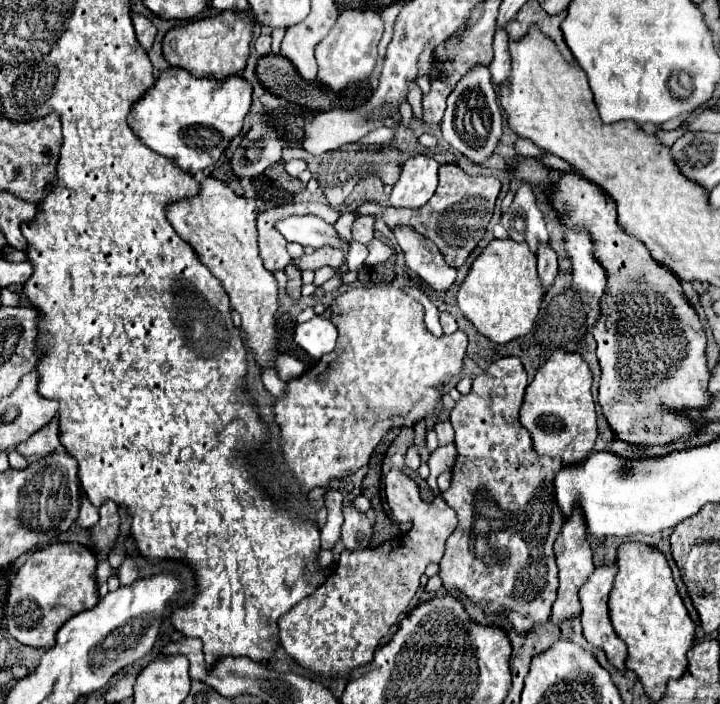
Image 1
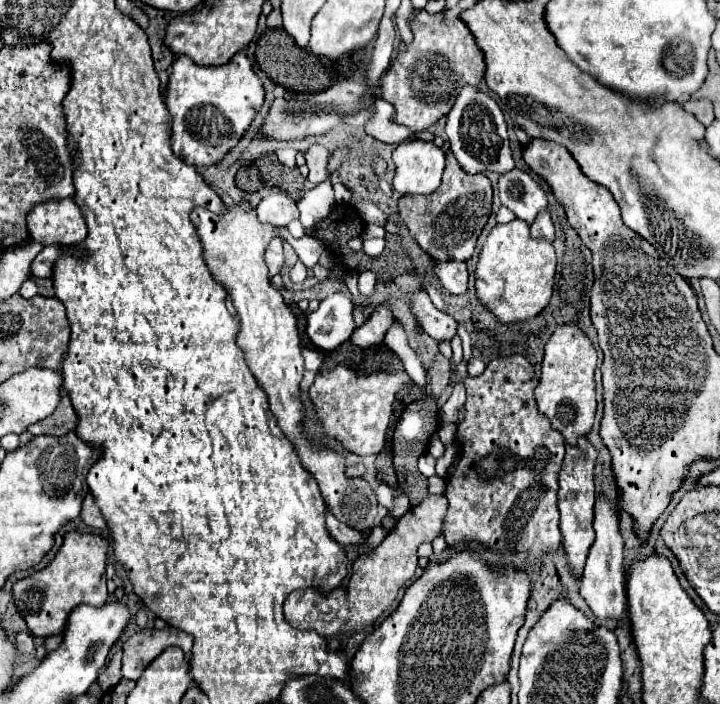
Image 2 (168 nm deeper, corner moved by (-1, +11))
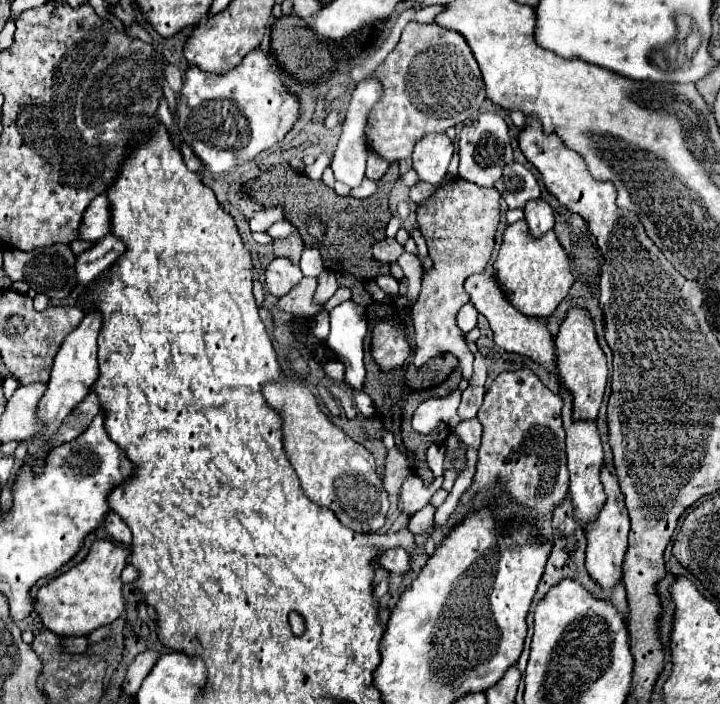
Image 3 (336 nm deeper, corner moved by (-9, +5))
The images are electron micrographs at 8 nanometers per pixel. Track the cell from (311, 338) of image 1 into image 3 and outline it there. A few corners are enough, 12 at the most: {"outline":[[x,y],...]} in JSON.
{"outline":[[344,301],[330,311],[328,347],[344,383],[364,387],[366,309]]}

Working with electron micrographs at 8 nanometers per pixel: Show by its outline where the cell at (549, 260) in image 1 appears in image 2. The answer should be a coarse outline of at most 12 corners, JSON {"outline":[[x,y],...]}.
{"outline":[[548,211],[530,225],[532,237],[554,241],[554,225]]}

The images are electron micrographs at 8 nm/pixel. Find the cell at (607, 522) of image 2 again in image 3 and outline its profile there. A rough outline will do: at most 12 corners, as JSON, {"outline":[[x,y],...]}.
{"outline":[[602,465],[606,507],[586,529],[586,569],[606,589],[622,579],[630,519]]}

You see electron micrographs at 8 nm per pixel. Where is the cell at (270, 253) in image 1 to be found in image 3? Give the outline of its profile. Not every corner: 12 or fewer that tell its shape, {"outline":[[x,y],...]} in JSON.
{"outline":[[276,257],[266,269],[266,289],[284,297],[304,275],[290,259]]}

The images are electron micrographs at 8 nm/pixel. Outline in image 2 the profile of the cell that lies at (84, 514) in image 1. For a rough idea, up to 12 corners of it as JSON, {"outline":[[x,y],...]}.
{"outline":[[92,493],[84,497],[80,519],[88,527],[106,529]]}

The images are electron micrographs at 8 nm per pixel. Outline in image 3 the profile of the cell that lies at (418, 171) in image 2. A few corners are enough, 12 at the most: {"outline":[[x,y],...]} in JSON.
{"outline":[[424,135],[412,163],[422,181],[440,185],[454,145],[448,135]]}

